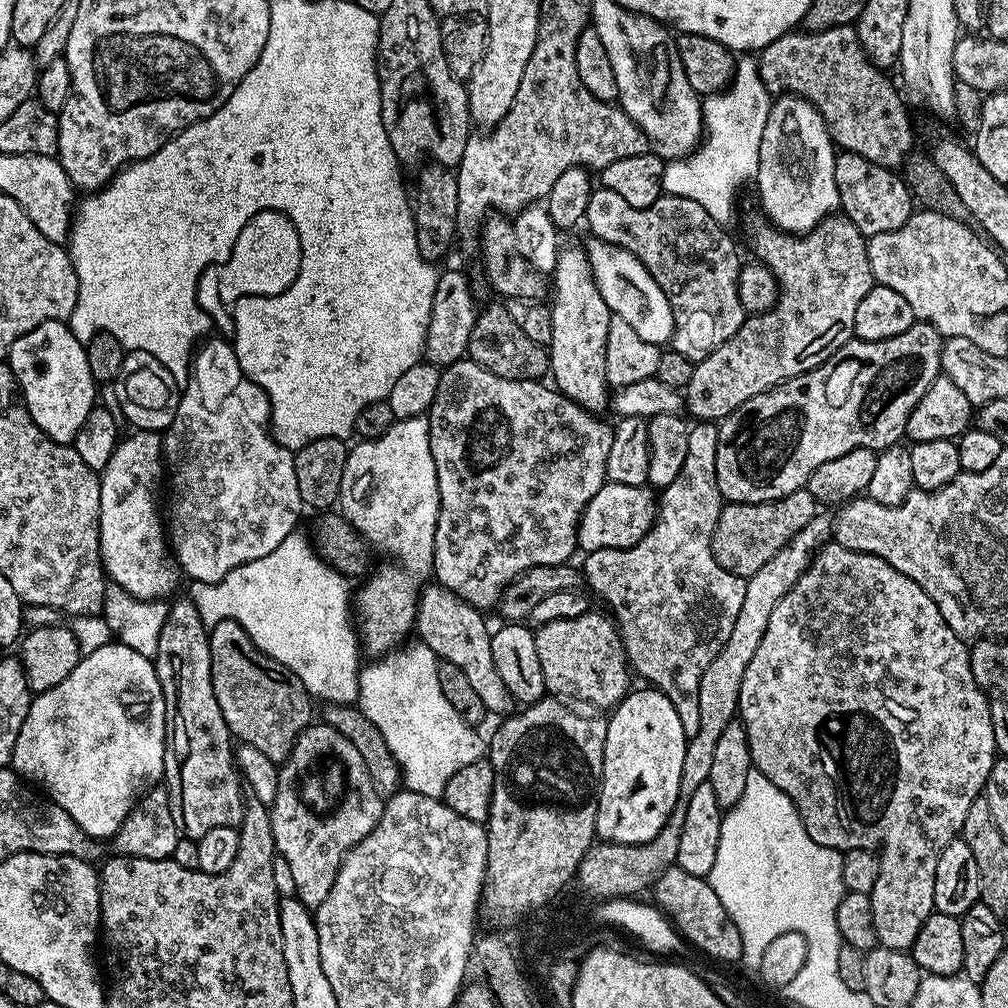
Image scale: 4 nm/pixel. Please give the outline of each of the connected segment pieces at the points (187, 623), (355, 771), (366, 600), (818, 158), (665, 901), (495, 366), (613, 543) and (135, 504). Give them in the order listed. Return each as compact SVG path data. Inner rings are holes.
M184 598L168 609L162 634L158 638L158 650L154 657L156 673L166 698L168 711L168 743L164 745L164 779L165 785L176 784L180 787L180 804L178 800L178 824L183 835L188 838L205 836L218 826L236 828L244 817L246 796L240 793L242 776L234 763L234 737L228 731L226 718L214 698L212 681L212 655L208 641L209 629L202 622L198 610L191 598Z
M313 722L300 733L292 753L279 765L277 778L277 797L270 807L276 850L290 864L297 887L296 899L314 910L326 902L326 894L330 894L334 886L344 855L358 846L358 842L362 842L362 838L366 838L380 821L385 801L374 790L374 782L366 770L362 754L358 754L358 746L323 722Z
M427 415L415 416L414 418L406 418L405 420L397 420L390 426L390 430L386 430L386 434L375 436L372 440L361 439L360 444L352 444L348 457L346 458L346 474L342 474L342 490L338 501L338 508L345 519L352 524L354 530L362 536L362 538L371 545L378 553L385 552L392 559L392 564L384 564L380 569L373 571L371 575L363 581L364 585L354 592L354 620L358 625L358 635L363 651L368 652L369 657L380 658L385 654L399 649L413 635L416 626L416 607L420 601L420 589L429 583L430 577L433 575L432 563L434 562L434 534L436 533L436 523L438 522L438 510L440 509L440 495L438 494L438 478L436 477L436 467L434 466L434 458L430 454L430 426L428 425Z
M780 94L773 99L762 133L754 186L760 190L763 215L784 232L803 234L840 208L834 182L837 149L822 114L801 96Z
M673 866L656 877L655 890L656 908L667 916L693 949L701 948L706 955L713 956L716 960L739 961L743 957L741 928L734 926L722 902L718 902L718 894L714 894L711 883L705 877L686 874L686 870Z
M503 303L492 304L488 309L481 311L474 322L474 330L470 330L470 342L466 353L467 359L482 365L486 370L498 374L502 378L511 380L539 380L543 381L549 375L550 365L548 362L549 349L538 342L530 342L530 337L510 318L510 310Z
M606 482L602 490L590 498L584 513L580 515L580 524L576 528L579 551L587 554L594 550L634 546L651 530L657 507L658 500L651 487Z
M139 430L131 434L117 444L100 476L100 561L104 563L107 579L115 587L125 588L139 600L158 600L168 598L182 580L162 519L160 483L166 480L162 436Z

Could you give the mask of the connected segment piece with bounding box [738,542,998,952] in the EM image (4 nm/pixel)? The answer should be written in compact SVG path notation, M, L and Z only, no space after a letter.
M829 542L813 555L811 564L802 578L794 582L786 598L774 606L766 634L762 634L762 642L750 666L746 666L746 674L742 678L738 720L744 725L753 769L766 774L766 778L770 778L778 790L787 794L790 802L794 802L802 818L802 826L806 826L806 834L810 834L814 842L827 848L865 848L867 852L876 853L878 878L870 893L876 939L879 946L908 952L914 938L918 938L918 930L922 930L922 922L930 918L936 907L934 878L938 858L942 858L946 846L950 846L950 842L963 833L970 802L977 800L983 793L991 768L998 759L994 726L990 722L990 700L984 689L976 685L969 645L958 634L954 634L954 630L950 630L934 598L930 598L930 594L926 594L918 582L906 578L906 574L894 570L890 562L874 554L855 552L843 548L841 544Z

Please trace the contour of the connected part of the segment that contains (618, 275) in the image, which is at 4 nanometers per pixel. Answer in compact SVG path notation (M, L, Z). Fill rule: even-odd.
M593 236L588 240L584 249L590 262L592 278L607 308L613 315L629 323L646 342L657 346L667 345L673 334L673 311L670 310L665 292L646 270L645 264L620 245L606 243Z

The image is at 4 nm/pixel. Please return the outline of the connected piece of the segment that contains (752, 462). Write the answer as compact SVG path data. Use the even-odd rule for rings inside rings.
M923 322L912 324L910 330L906 330L902 334L894 334L894 338L886 338L885 340L858 340L853 338L846 341L829 360L822 362L814 370L804 372L792 380L786 380L783 384L774 386L770 390L742 402L742 406L738 406L738 410L731 412L718 424L716 481L721 497L729 504L761 504L762 502L777 500L786 494L794 494L799 488L805 487L810 474L814 474L814 470L818 470L818 466L822 466L822 462L830 462L830 458L842 458L842 454L850 454L850 450L855 448L883 450L892 447L893 444L901 443L905 439L906 422L910 418L914 406L918 406L922 394L926 394L926 390L930 390L930 386L942 374L940 363L942 362L944 342L945 337L940 335L937 328Z

